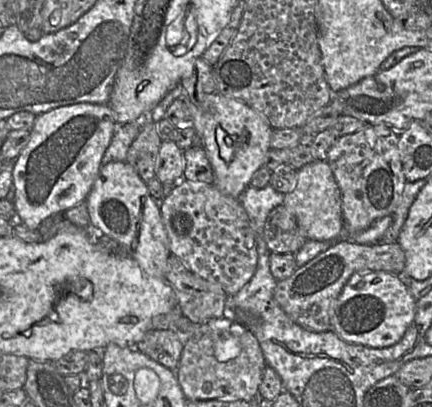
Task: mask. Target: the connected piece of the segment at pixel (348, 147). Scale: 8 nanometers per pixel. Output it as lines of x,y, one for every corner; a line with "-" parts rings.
365,124
357,132
339,137
330,149
327,162
341,193
344,234
362,232
377,220
394,213
407,182
398,144
398,134
386,124

